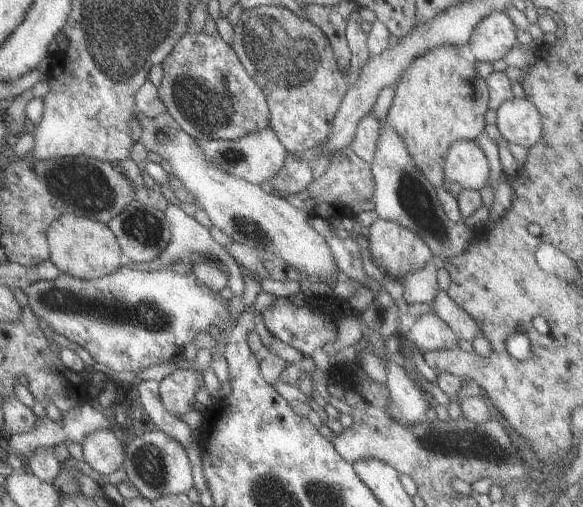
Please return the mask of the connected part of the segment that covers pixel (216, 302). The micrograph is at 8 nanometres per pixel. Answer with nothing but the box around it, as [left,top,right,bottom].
[23,254,235,374]

